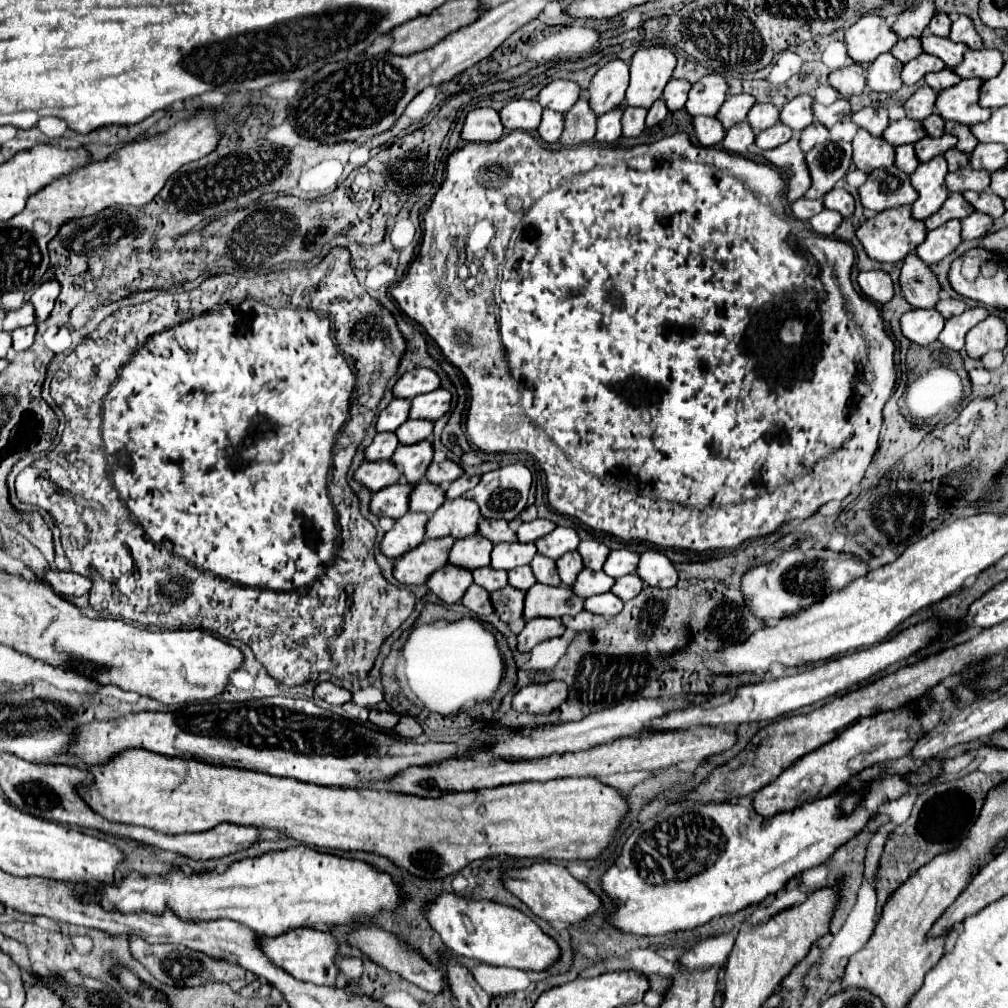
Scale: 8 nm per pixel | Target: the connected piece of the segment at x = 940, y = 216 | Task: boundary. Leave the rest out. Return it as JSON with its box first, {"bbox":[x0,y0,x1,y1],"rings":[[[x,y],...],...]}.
{"bbox":[924,192,974,230],"rings":[[[954,192],[954,194],[950,194],[950,196],[946,198],[946,202],[942,204],[942,208],[940,208],[938,212],[934,212],[932,216],[928,216],[928,218],[924,220],[924,224],[926,224],[928,230],[934,230],[934,228],[942,226],[944,222],[948,222],[948,220],[952,220],[952,218],[962,220],[962,218],[970,216],[972,212],[974,212],[974,210],[972,210],[972,206],[968,206],[968,202],[964,200],[964,196],[962,196],[960,192]]]}

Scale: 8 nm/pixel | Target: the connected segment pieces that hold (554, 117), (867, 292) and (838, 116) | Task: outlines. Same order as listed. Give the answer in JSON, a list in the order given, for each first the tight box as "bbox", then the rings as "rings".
[{"bbox":[538,110,564,144],"rings":[[[544,110],[542,112],[542,122],[538,126],[538,138],[546,144],[554,144],[554,142],[558,142],[562,130],[564,130],[562,114],[554,112],[554,110]]]},{"bbox":[858,270,892,306],"rings":[[[872,270],[872,272],[860,272],[858,274],[858,286],[862,290],[862,296],[878,306],[884,306],[886,302],[892,300],[892,280],[886,272],[882,270]]]},{"bbox":[812,98,850,130],"rings":[[[844,98],[836,100],[836,102],[830,104],[830,106],[822,106],[822,104],[814,102],[812,112],[814,112],[814,118],[830,130],[836,122],[840,122],[844,116],[850,114],[850,104],[848,104]]]}]

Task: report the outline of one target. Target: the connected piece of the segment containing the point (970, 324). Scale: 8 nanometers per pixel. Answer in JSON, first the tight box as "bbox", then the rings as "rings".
{"bbox":[940,308,988,352],"rings":[[[972,308],[966,310],[960,316],[954,316],[950,320],[946,320],[944,330],[940,332],[940,342],[948,348],[948,350],[956,350],[960,352],[964,348],[964,336],[968,334],[970,328],[974,328],[980,320],[984,320],[988,316],[988,312],[984,308]]]}

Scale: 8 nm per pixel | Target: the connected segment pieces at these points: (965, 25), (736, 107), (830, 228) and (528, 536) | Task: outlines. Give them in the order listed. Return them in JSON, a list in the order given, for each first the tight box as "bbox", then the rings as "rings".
[{"bbox":[948,16,982,50],"rings":[[[960,16],[960,18],[958,18],[958,24],[952,24],[948,38],[950,38],[952,42],[962,42],[962,44],[966,44],[966,46],[972,48],[972,50],[980,50],[980,48],[982,48],[982,38],[976,34],[974,24],[972,24],[966,16]]]},{"bbox":[716,94,756,130],"rings":[[[738,94],[738,96],[730,96],[730,100],[726,100],[718,114],[716,114],[716,120],[724,126],[724,130],[728,130],[730,126],[746,120],[746,114],[748,110],[752,108],[756,100],[750,96],[750,94]]]},{"bbox":[810,210,842,236],"rings":[[[822,210],[814,218],[810,218],[812,230],[816,234],[822,234],[822,236],[832,236],[834,230],[840,226],[840,222],[842,222],[842,216],[836,214],[834,210]]]},{"bbox":[516,520,556,542],"rings":[[[532,520],[532,522],[524,522],[520,524],[520,528],[516,530],[516,538],[520,542],[536,542],[538,538],[550,534],[556,528],[556,524],[552,524],[550,520]]]}]

